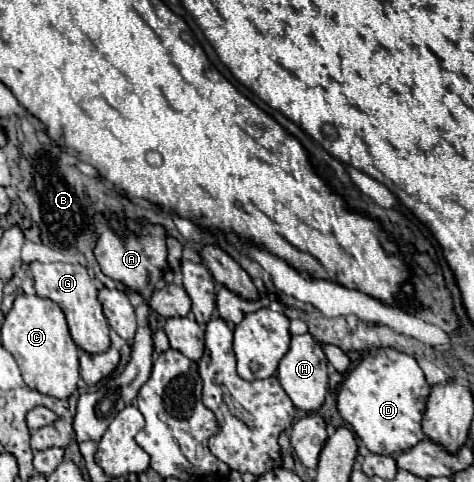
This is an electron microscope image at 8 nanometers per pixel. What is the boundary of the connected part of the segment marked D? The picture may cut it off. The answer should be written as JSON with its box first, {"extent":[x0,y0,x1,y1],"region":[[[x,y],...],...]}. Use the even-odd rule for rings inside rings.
{"extent":[337,349,429,455],"region":[[[373,349],[339,385],[337,411],[371,453],[393,455],[407,451],[425,439],[421,419],[429,389],[413,355],[397,349]]]}

